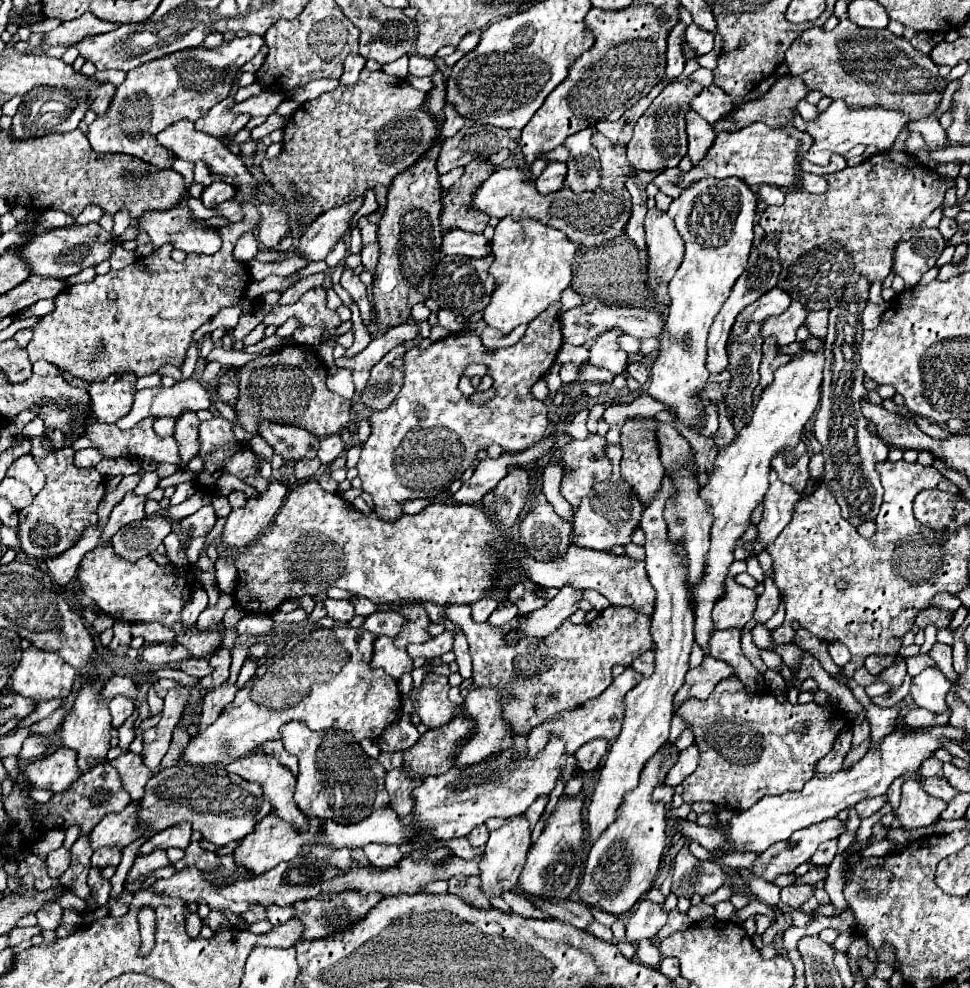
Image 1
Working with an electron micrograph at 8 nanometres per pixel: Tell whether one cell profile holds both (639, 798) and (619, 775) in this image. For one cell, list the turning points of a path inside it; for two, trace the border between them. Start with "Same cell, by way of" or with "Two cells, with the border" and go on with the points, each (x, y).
Two cells, with the border (601, 837), (604, 831), (617, 819), (616, 813), (624, 802), (624, 797), (638, 786), (642, 769), (648, 762), (648, 759), (651, 759), (661, 750)

